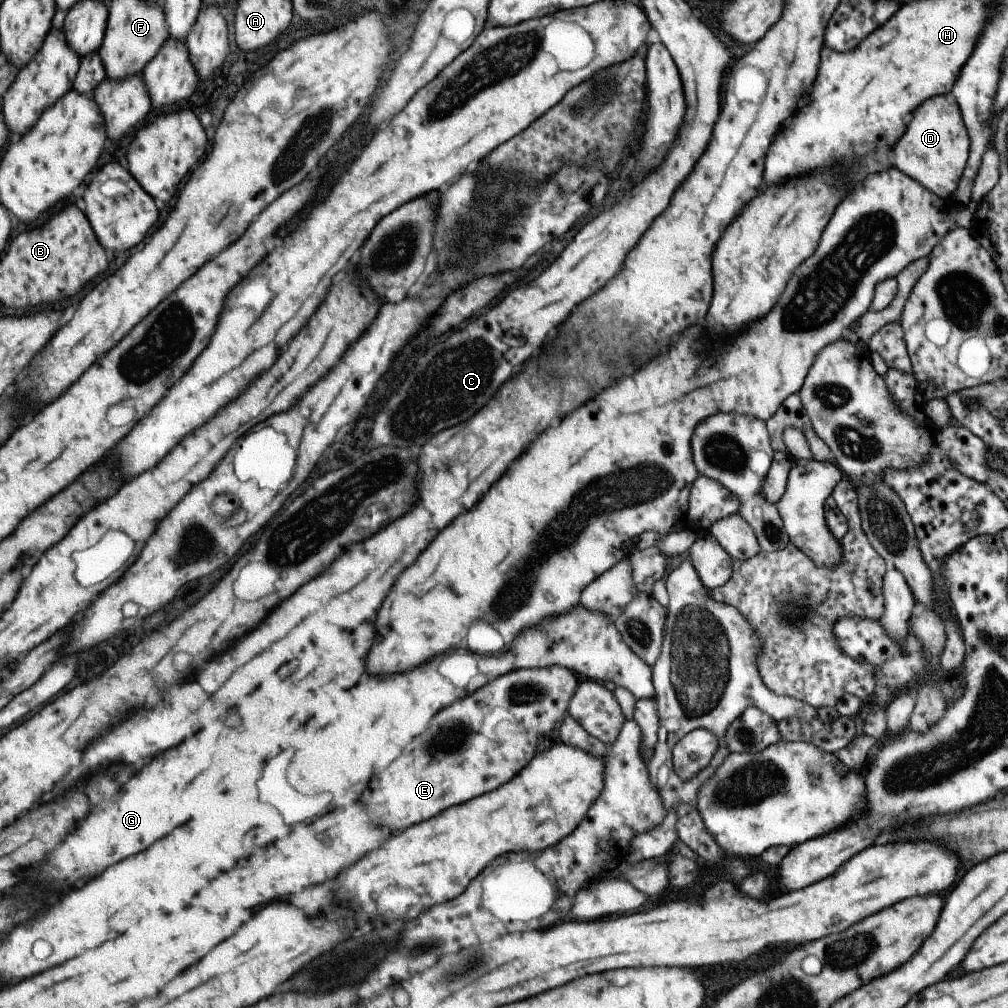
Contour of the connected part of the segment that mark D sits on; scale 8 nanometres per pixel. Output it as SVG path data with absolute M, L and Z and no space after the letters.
M933 96L921 102L911 112L911 120L893 148L893 166L929 192L933 192L937 198L950 202L965 168L968 144L969 139L959 108L945 96Z

